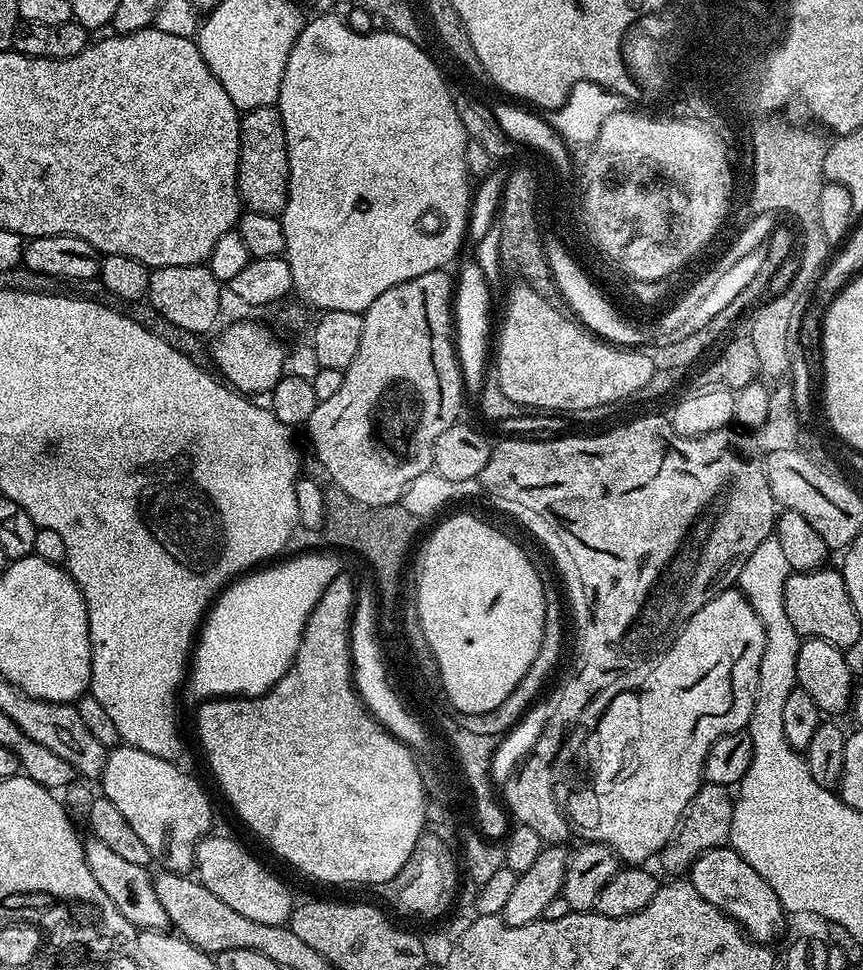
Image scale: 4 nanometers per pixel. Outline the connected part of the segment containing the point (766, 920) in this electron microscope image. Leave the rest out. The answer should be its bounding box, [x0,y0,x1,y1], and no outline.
[690,846,786,945]

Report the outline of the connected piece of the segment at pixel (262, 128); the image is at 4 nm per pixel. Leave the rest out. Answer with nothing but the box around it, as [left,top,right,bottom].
[236,107,288,216]

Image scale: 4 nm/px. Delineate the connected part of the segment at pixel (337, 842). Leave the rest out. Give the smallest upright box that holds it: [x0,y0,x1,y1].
[196,574,426,886]

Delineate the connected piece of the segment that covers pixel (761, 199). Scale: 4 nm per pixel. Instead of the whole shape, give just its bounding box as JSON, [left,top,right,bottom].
[750,118,830,380]

